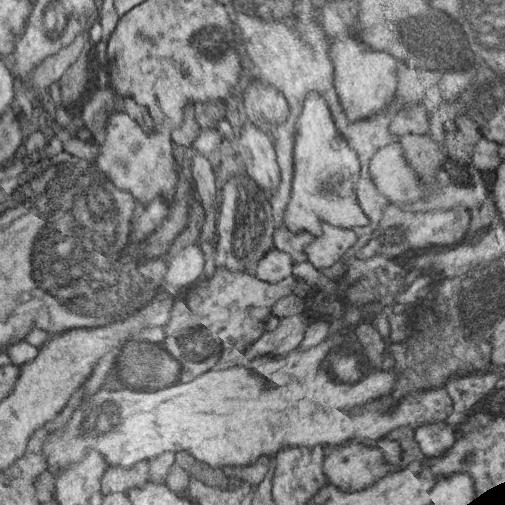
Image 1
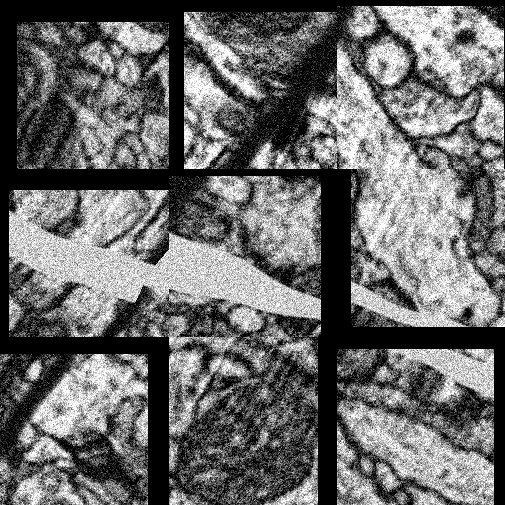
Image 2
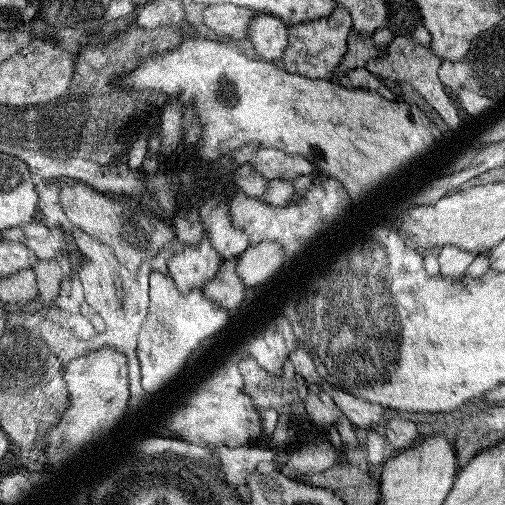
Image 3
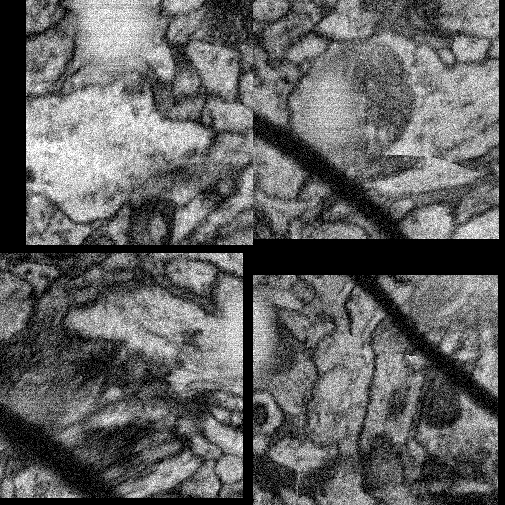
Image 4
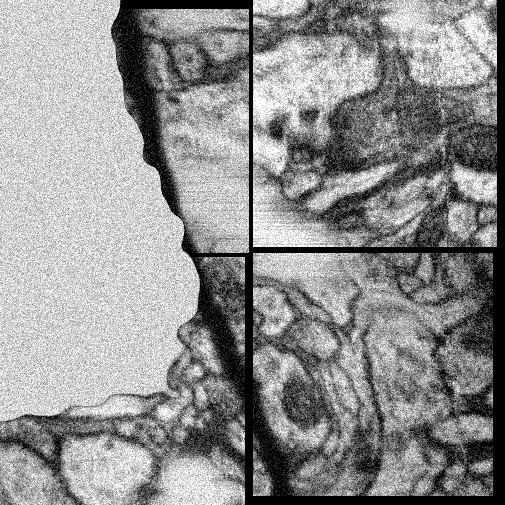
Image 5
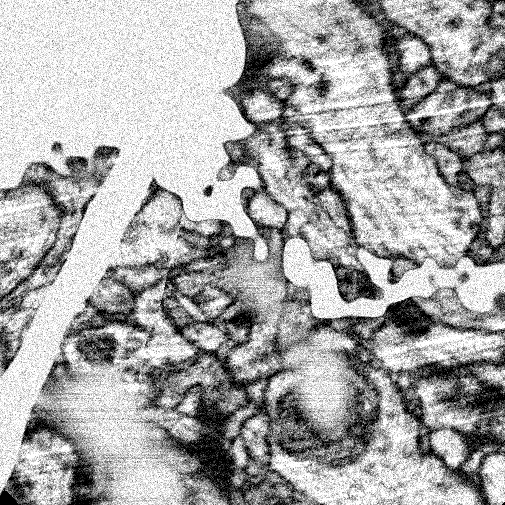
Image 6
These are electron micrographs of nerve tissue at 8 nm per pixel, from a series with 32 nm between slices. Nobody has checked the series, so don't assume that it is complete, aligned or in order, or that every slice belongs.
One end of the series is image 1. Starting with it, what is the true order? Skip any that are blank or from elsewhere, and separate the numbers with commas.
1, 2, 3, 4, 5, 6

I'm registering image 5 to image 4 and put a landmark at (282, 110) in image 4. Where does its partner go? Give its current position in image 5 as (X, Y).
(195, 354)

